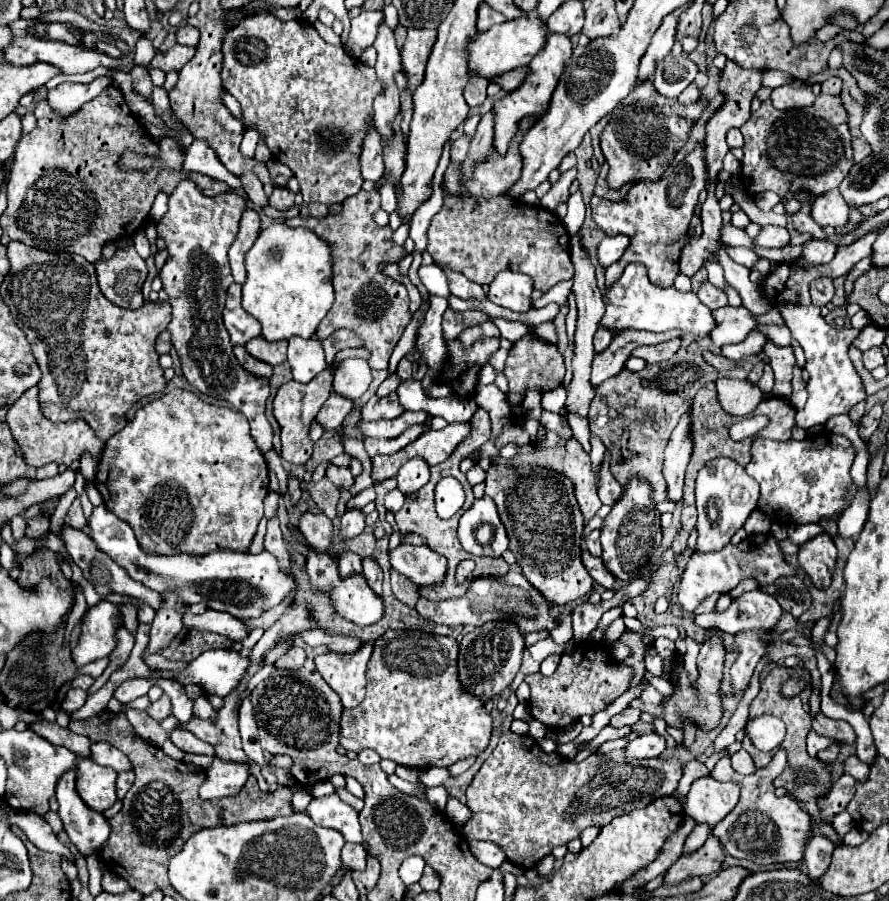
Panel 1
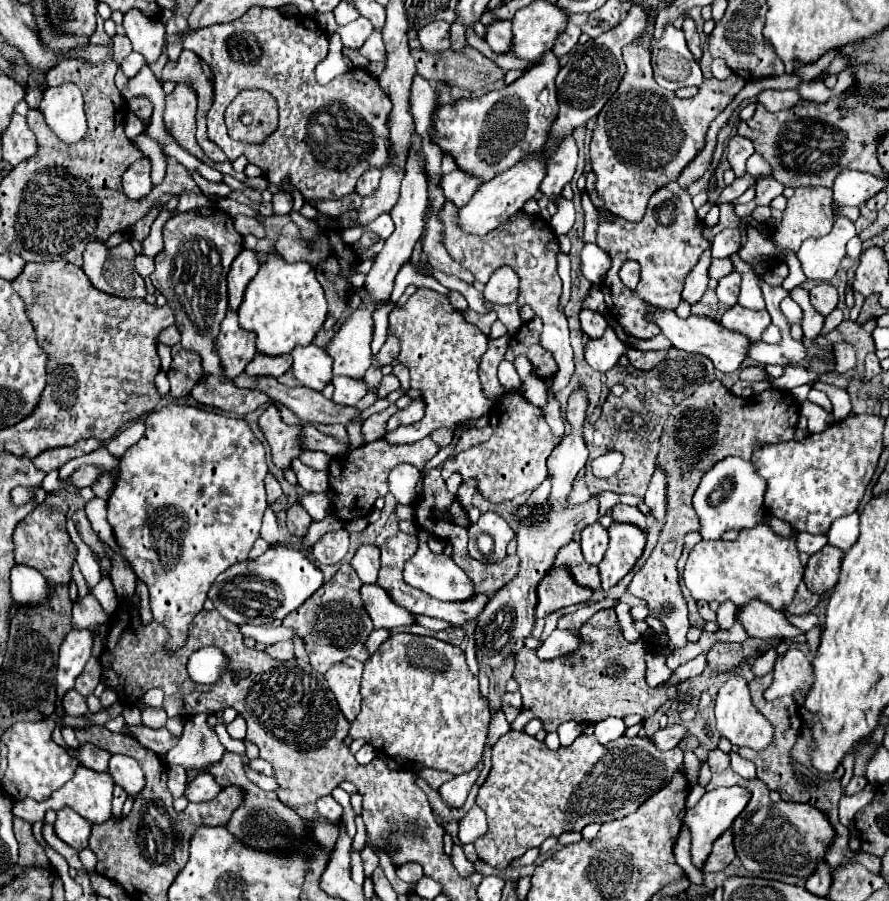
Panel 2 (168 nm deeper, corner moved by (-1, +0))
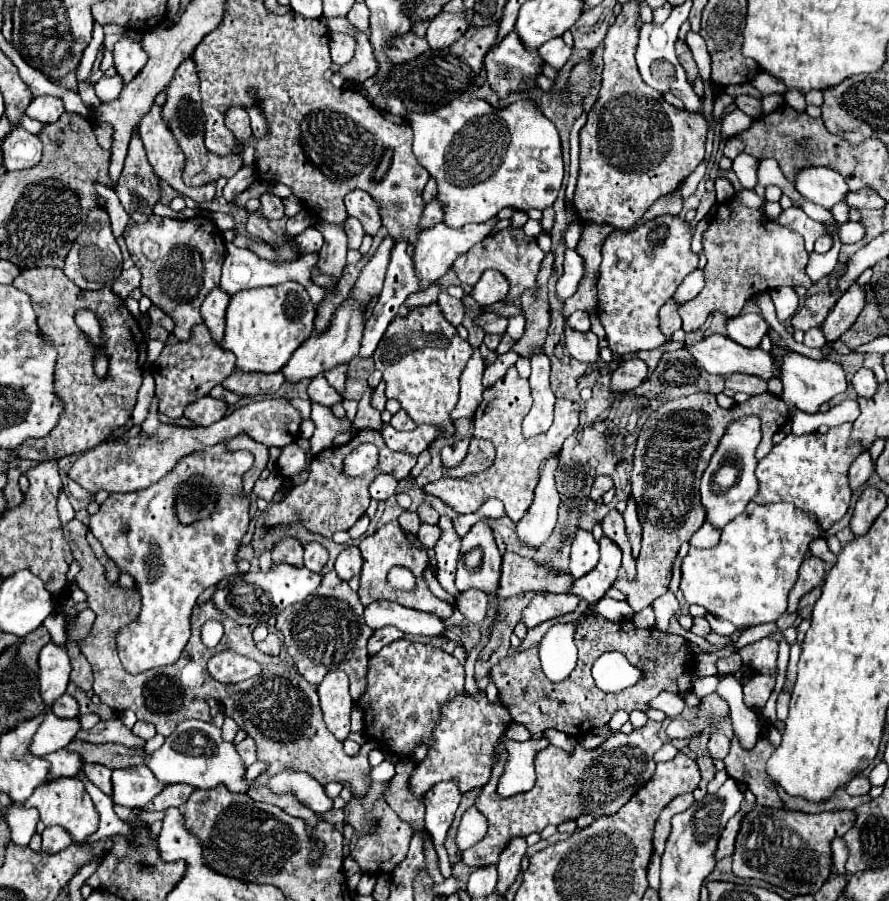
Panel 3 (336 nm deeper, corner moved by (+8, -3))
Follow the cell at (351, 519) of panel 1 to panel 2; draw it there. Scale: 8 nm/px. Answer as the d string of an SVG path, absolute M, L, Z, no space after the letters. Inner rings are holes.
M339 528L335 532L327 532L313 544L313 556L321 564L339 564L349 548L349 532Z

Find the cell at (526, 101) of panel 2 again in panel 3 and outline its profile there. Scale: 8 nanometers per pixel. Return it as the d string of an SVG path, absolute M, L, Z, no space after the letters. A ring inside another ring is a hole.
M456 97L448 105L430 113L408 113L408 123L414 129L414 155L438 181L438 199L444 205L444 223L462 227L466 223L482 223L498 215L504 207L546 209L554 203L562 179L562 147L556 125L544 117L534 101L516 101L496 109L486 99Z

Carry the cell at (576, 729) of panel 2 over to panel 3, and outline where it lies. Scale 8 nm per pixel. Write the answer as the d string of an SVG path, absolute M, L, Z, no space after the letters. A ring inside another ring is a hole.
M506 739L506 749L508 749L508 763L504 765L504 773L500 777L498 785L498 795L510 797L516 793L524 793L532 789L536 781L534 767L534 757L536 751L548 747L547 739L530 739L525 742L508 741Z

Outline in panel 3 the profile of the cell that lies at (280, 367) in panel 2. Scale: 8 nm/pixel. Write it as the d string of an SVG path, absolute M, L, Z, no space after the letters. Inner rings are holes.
M236 369L226 381L222 381L222 387L240 393L242 397L256 395L256 393L276 393L280 385L284 383L282 371L276 373L246 373Z

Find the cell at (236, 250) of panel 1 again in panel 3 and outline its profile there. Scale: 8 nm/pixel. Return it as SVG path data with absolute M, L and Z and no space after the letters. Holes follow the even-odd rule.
M214 287L206 301L202 303L202 317L208 325L210 333L214 335L214 341L222 341L224 337L224 325L226 325L226 309L230 303L230 295L222 287Z

